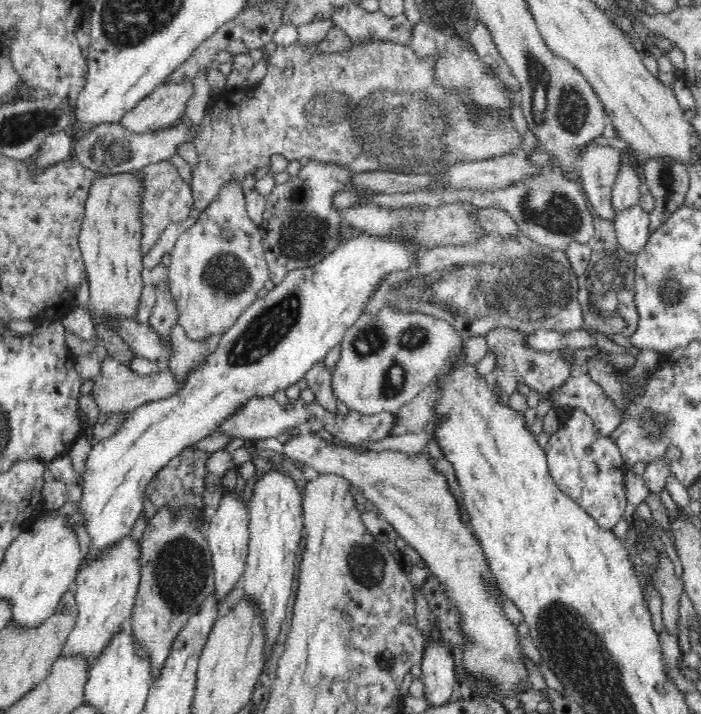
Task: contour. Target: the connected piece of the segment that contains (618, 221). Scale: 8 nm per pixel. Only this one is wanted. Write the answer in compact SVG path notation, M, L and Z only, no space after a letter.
M638 204L616 211L613 223L618 246L636 256L650 236L649 222L648 212Z

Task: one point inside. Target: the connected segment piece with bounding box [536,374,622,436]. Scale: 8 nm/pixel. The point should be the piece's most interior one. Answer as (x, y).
(579, 392)

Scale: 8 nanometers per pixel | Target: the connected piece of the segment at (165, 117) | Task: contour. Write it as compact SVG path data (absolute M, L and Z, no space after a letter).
M192 81L163 83L130 108L119 122L132 133L156 132L182 121L186 104L192 96Z

